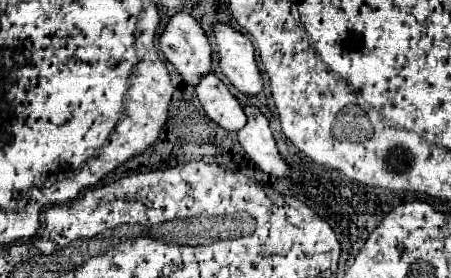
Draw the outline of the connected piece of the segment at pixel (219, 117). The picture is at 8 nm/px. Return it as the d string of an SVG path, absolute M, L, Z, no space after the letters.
M203 76L201 84L197 86L197 96L207 116L221 128L229 132L239 132L247 122L241 104L217 76Z

